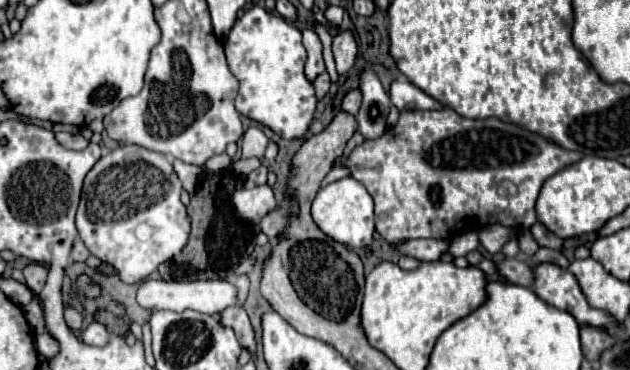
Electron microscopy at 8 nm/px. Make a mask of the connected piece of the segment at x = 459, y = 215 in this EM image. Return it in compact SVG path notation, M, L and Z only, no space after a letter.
M451 108L401 112L399 122L377 140L367 140L355 146L349 154L335 160L335 166L349 168L375 202L375 230L387 242L403 242L411 238L451 240L463 230L481 230L491 224L501 224L515 230L527 230L537 222L535 200L543 182L555 172L571 166L581 156L565 150L543 136L521 126L501 122L499 118L471 120L459 116Z

